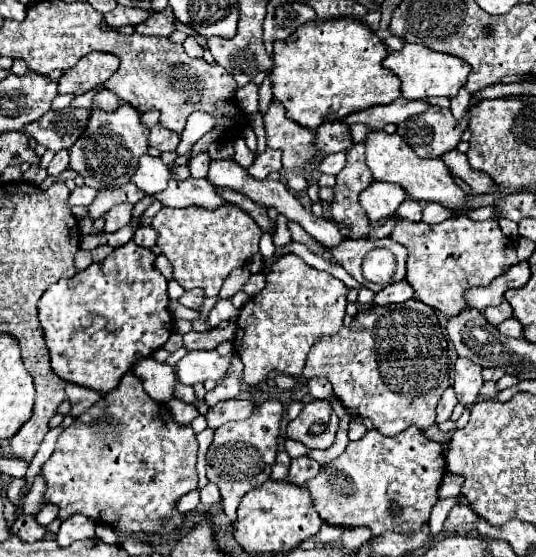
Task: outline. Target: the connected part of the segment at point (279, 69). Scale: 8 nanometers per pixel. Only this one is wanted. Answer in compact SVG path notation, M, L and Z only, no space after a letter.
M361 19L311 21L301 25L293 37L275 41L273 47L273 69L269 75L273 85L273 99L285 107L285 113L291 121L307 129L317 129L325 121L337 121L351 113L375 105L387 105L401 97L399 79L381 65L381 61L387 57L387 47Z

